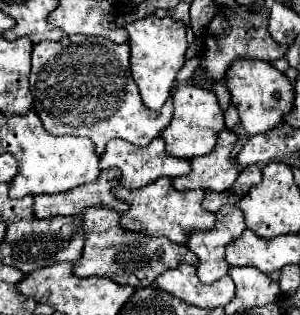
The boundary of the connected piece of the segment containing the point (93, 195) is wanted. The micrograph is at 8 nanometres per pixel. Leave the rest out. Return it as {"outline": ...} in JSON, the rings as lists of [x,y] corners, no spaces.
{"outline":[[[101,171],[97,181],[89,185],[81,185],[77,189],[71,189],[69,193],[57,193],[57,195],[37,195],[35,197],[35,213],[37,217],[55,217],[55,215],[77,215],[81,209],[87,207],[113,207],[117,211],[127,211],[127,203],[117,201],[113,197],[113,189],[119,185],[119,179],[113,177],[113,171]]]}

